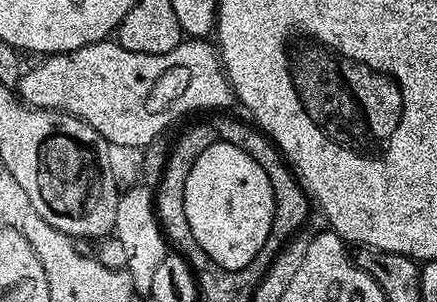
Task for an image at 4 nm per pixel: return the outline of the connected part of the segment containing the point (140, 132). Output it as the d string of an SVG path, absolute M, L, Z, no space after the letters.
M183 38L182 42L176 45L176 49L168 49L168 53L144 53L143 51L133 51L132 49L124 49L121 43L117 41L103 41L93 43L92 45L84 45L75 51L61 51L58 55L47 55L34 68L27 70L22 76L22 80L18 82L16 88L17 94L23 103L32 107L43 107L49 111L63 111L69 115L74 115L78 119L84 120L88 125L92 125L92 129L96 129L96 133L100 133L100 137L104 137L107 143L115 143L116 145L132 146L145 149L154 138L165 136L170 126L177 119L182 119L185 115L190 115L193 111L210 111L213 107L222 107L218 109L226 109L231 102L235 102L236 96L234 89L230 85L229 79L226 78L226 72L222 70L222 61L220 52L213 42L207 41L205 38Z

